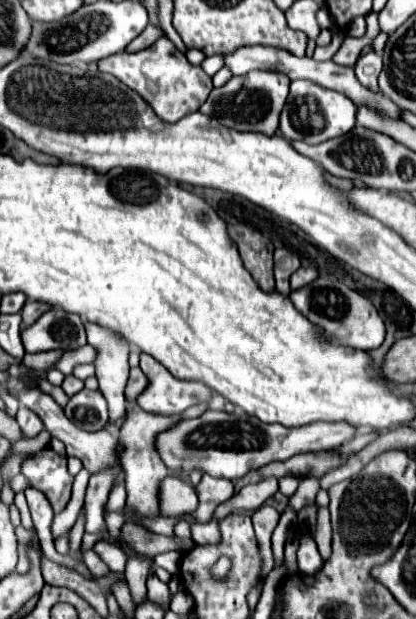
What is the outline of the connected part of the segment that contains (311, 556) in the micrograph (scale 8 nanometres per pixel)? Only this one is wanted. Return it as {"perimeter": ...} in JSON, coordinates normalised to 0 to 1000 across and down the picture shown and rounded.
{"perimeter":[[[724,864],[724,880],[719,880],[719,890],[714,890],[714,906],[719,906],[719,922],[738,926],[738,929],[762,926],[776,916],[776,903],[772,903],[752,871]]]}

